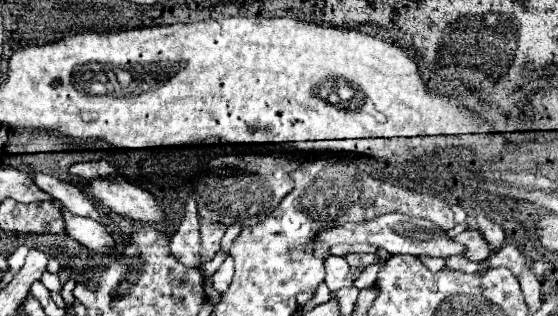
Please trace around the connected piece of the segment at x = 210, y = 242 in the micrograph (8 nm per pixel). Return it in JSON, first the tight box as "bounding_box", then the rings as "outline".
{"bounding_box":[200,222,226,262],"outline":[[[204,222],[200,226],[200,234],[202,234],[202,250],[200,250],[200,256],[202,256],[202,262],[214,258],[216,250],[220,248],[220,240],[222,240],[224,232],[226,232],[226,226],[224,224]]]}

